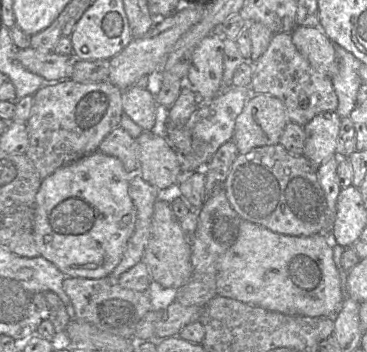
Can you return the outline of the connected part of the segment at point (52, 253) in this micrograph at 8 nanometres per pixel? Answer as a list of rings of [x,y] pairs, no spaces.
[[[97,150],[42,179],[34,208],[34,238],[40,256],[52,262],[66,277],[99,279],[110,275],[135,229],[136,208],[129,195],[131,177],[119,159]]]

